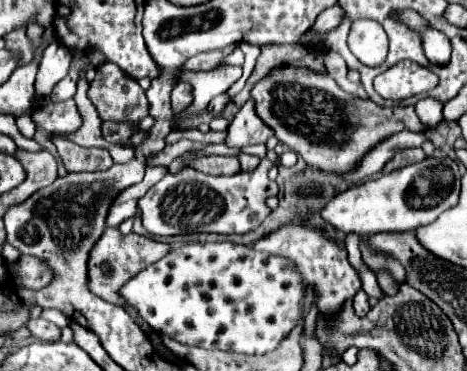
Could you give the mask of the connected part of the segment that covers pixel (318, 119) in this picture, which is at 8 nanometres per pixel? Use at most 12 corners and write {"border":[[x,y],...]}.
{"border":[[313,69],[253,85],[261,121],[309,165],[353,173],[377,141],[427,131]]}

